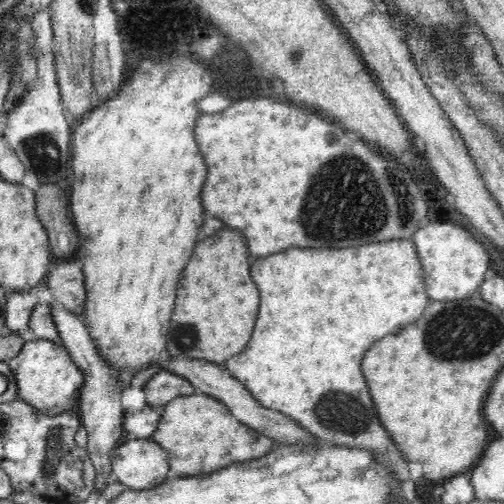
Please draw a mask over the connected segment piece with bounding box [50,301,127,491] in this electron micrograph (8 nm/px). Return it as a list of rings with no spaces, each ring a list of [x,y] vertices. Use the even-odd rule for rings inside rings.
[[[53,302],[50,304],[50,315],[58,331],[57,340],[64,345],[68,356],[76,363],[76,367],[84,375],[84,384],[80,388],[79,402],[76,405],[81,415],[81,422],[87,431],[88,456],[96,469],[95,487],[102,491],[102,488],[113,481],[111,462],[112,451],[117,447],[120,434],[122,434],[123,418],[127,415],[122,410],[120,403],[121,391],[114,379],[114,373],[110,365],[100,357],[96,345],[90,339],[87,327],[79,315],[74,315],[69,309]]]

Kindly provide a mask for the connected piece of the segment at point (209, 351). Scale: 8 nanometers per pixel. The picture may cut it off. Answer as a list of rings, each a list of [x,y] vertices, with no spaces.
[[[222,228],[214,236],[196,244],[178,284],[176,308],[166,344],[167,358],[161,364],[172,357],[188,356],[192,360],[206,360],[218,365],[244,350],[252,336],[260,304],[248,260],[246,240],[236,230]]]

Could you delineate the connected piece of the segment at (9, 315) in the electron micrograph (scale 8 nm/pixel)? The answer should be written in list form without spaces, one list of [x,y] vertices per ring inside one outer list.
[[[45,278],[37,287],[27,291],[10,292],[7,297],[6,304],[6,327],[9,329],[9,334],[22,336],[29,330],[29,318],[36,304],[36,293],[40,290],[40,286],[45,283]]]

